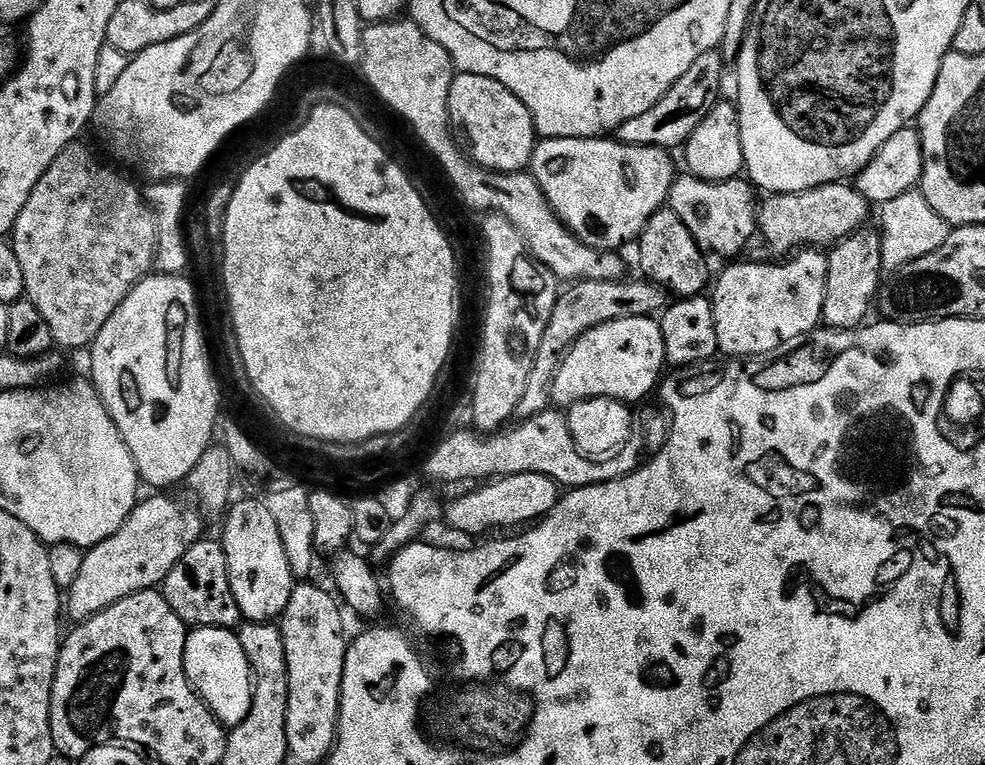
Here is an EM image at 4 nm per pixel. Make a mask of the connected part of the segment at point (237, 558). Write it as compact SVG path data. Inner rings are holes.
M263 499L236 502L237 500L223 517L224 536L222 535L226 570L234 602L238 602L238 610L245 621L253 624L279 621L290 602L294 577L290 562L286 562L286 549L282 547L278 526Z

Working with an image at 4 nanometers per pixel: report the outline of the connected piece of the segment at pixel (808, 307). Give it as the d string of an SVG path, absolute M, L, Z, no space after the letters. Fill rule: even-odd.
M800 250L783 262L768 262L772 264L736 263L740 262L729 263L732 265L721 274L716 289L714 284L710 292L714 310L714 330L718 330L718 346L720 352L726 354L725 357L743 358L780 352L785 346L807 337L809 332L816 331L824 315L826 298L828 257L823 251Z

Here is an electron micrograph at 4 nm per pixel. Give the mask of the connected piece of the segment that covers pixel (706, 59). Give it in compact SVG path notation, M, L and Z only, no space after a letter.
M719 51L702 54L702 58L694 61L694 66L690 66L690 70L686 70L686 74L682 74L682 78L678 78L678 82L666 90L664 97L653 108L646 110L646 114L638 114L638 118L622 122L622 126L614 133L615 139L630 146L654 146L669 150L687 144L690 134L702 126L702 118L706 118L706 114L710 114L710 110L721 99L724 67L726 61Z

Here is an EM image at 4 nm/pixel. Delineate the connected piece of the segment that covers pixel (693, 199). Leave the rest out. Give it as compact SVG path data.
M691 174L677 175L668 195L667 207L672 208L674 214L678 214L678 218L682 218L682 222L686 222L686 230L690 230L690 234L694 234L694 238L700 243L701 248L709 253L717 252L720 256L732 256L728 258L739 257L736 255L751 240L753 243L754 237L758 232L758 192L744 178L735 180L703 180Z

